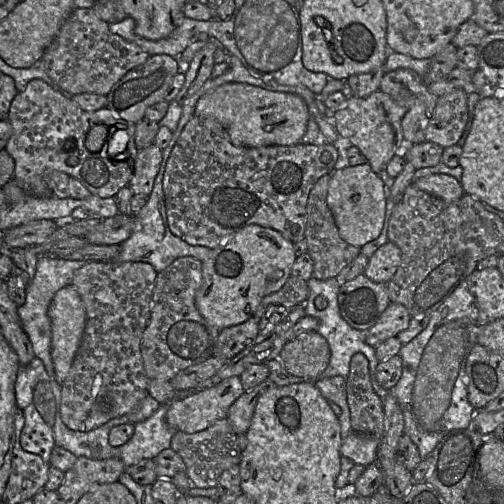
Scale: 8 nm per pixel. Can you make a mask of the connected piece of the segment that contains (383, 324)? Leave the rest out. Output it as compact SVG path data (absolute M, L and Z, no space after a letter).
M390 303L376 323L366 331L366 343L376 348L383 341L396 337L407 329L411 319L406 307L399 303Z

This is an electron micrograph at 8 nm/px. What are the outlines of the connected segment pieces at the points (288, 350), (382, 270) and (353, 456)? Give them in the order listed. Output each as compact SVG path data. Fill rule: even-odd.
M316 331L304 332L288 341L279 355L290 374L314 384L327 368L330 357L329 343Z
M393 242L380 246L369 258L364 274L376 283L388 283L401 263L401 250Z
M352 432L342 440L340 453L355 464L368 467L377 462L380 440L366 434Z

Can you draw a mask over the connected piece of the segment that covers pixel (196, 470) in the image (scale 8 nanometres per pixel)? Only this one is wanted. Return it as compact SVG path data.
M226 418L194 434L177 431L171 439L170 447L184 461L186 473L197 488L217 487L225 470L240 465L243 452L238 446L238 435Z

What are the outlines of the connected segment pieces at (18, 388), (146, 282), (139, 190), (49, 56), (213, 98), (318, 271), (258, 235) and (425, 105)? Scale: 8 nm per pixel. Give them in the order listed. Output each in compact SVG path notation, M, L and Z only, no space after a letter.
M35 357L29 364L20 365L15 381L15 397L17 407L24 410L33 403L33 392L39 382L43 382L49 388L50 378L45 370L43 362Z
M89 261L74 273L73 287L84 304L86 327L62 385L60 415L73 431L88 432L138 409L148 392L141 339L151 317L158 272L146 262Z
M155 143L138 151L134 174L129 182L134 195L148 197L162 163L163 150Z
M76 8L62 24L57 36L41 60L50 79L72 95L95 93L105 95L134 67L150 55L136 43L127 41L109 30L92 8Z
M237 82L220 85L204 94L198 100L194 114L215 118L237 147L291 146L302 143L310 119L307 104L300 96Z
M331 174L324 175L317 180L309 193L306 206L304 239L307 242L307 253L311 257L314 265L312 276L318 280L336 278L361 253L360 247L348 244L339 235L334 216L327 205L330 180Z
M256 224L242 228L212 249L210 256L202 262L202 284L195 295L197 310L210 325L219 330L245 322L254 315L265 296L279 291L287 282L296 258L294 243L278 231Z
M400 68L383 75L379 90L406 108L401 120L406 144L425 142L425 128L433 115L438 96L429 91L424 79L410 69Z

